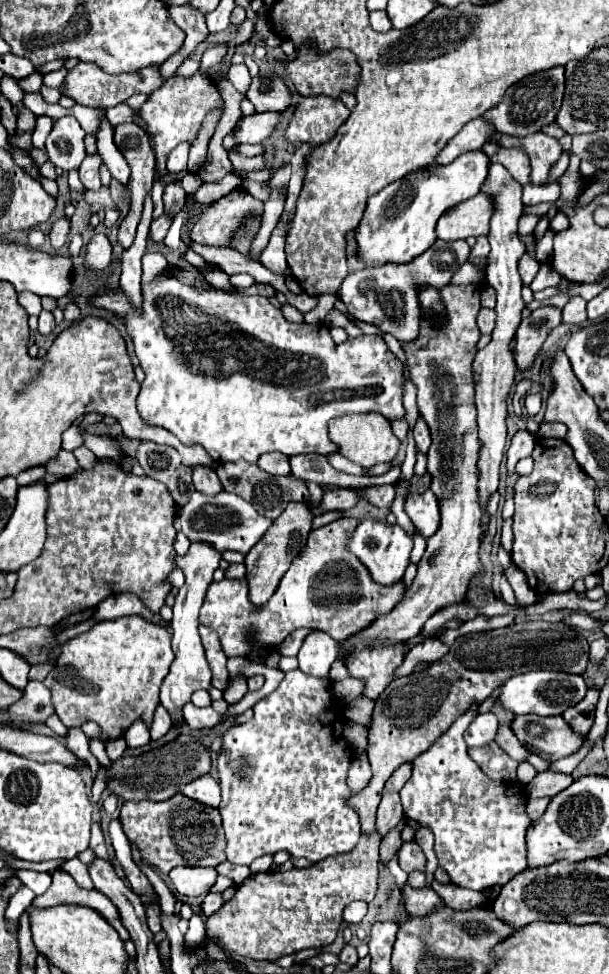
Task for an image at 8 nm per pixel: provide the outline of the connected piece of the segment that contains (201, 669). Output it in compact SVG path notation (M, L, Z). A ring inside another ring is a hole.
M207 542L191 544L191 548L189 548L189 552L185 556L177 556L175 559L176 566L181 568L183 574L185 574L185 584L183 584L183 588L175 596L173 620L171 620L175 660L173 660L171 672L163 680L159 692L160 704L163 704L167 708L167 712L171 714L173 724L183 724L181 708L183 708L183 704L189 702L189 698L191 698L191 694L195 690L209 690L211 688L213 672L211 672L211 668L209 668L209 664L205 660L203 646L201 646L201 640L199 640L197 612L201 608L201 598L205 596L207 586L213 582L213 572L217 570L219 560L221 560L221 554L213 546L209 546Z

